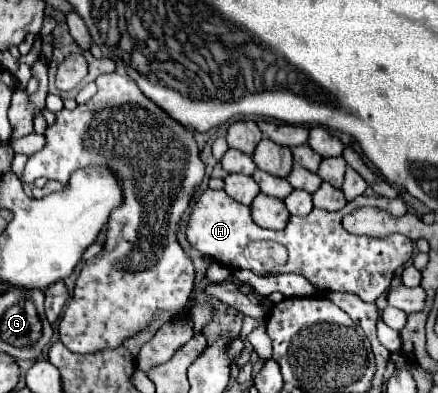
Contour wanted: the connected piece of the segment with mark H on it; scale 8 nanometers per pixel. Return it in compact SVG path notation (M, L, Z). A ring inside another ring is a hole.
M206 189L198 197L190 213L186 239L202 255L212 257L224 267L248 269L260 277L278 273L300 273L310 279L318 289L350 291L364 301L374 303L390 287L394 271L410 261L413 243L401 234L393 234L383 239L350 235L342 227L342 219L360 207L376 207L392 213L394 217L406 213L406 205L400 197L386 199L378 195L360 195L340 211L328 213L324 209L312 209L312 213L306 217L290 217L290 223L284 231L270 231L258 227L252 221L250 207L232 201L232 197L228 197L224 191Z

